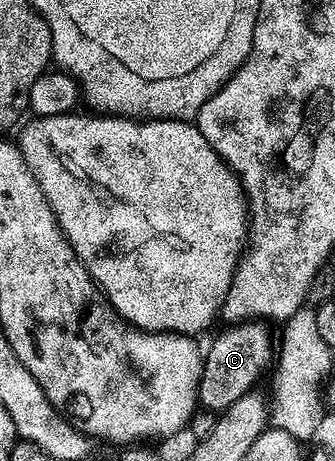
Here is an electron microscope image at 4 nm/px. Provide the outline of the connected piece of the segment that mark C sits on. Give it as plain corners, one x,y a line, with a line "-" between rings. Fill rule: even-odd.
264,321
233,322
206,347
198,400
201,408
217,413
225,411
238,401
238,397
249,394
255,388
252,386
259,381
264,370
269,370
274,359
274,335
268,332
267,326
269,324

